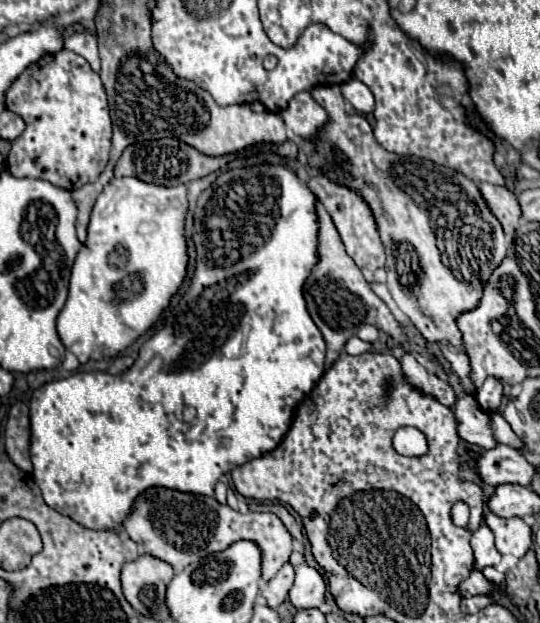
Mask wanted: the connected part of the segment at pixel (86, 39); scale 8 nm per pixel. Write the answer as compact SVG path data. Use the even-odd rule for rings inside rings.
M90 32L72 34L72 36L68 36L68 38L64 40L64 48L80 54L82 58L88 60L88 64L90 64L90 68L92 68L94 72L100 72L100 58L98 58L96 36L92 36Z

